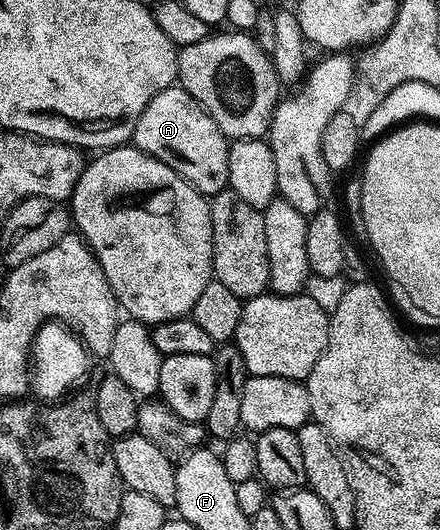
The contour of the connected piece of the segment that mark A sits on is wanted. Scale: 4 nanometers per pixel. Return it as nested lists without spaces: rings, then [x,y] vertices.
[[[176,84],[157,92],[157,96],[149,100],[149,104],[135,119],[133,129],[136,150],[161,160],[161,164],[177,172],[200,194],[214,196],[228,189],[229,139],[182,86]]]

